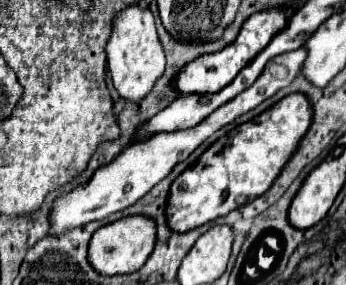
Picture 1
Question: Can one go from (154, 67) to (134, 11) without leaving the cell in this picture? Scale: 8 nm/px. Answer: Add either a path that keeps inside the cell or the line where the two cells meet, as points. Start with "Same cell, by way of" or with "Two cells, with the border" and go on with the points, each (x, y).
Same cell, by way of (145, 69), (137, 55)

